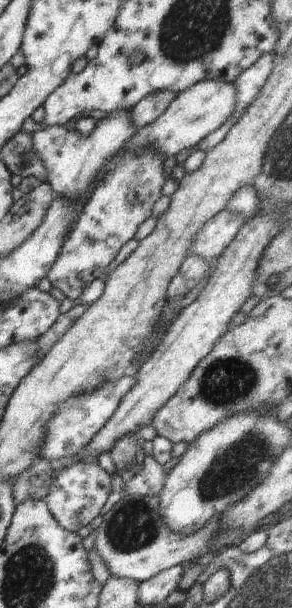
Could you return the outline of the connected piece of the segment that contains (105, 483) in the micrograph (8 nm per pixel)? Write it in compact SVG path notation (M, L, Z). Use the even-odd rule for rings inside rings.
M78 461L54 473L49 493L44 501L62 528L78 533L80 528L90 524L100 514L100 510L106 504L111 492L111 478L112 475L107 474L98 464Z

